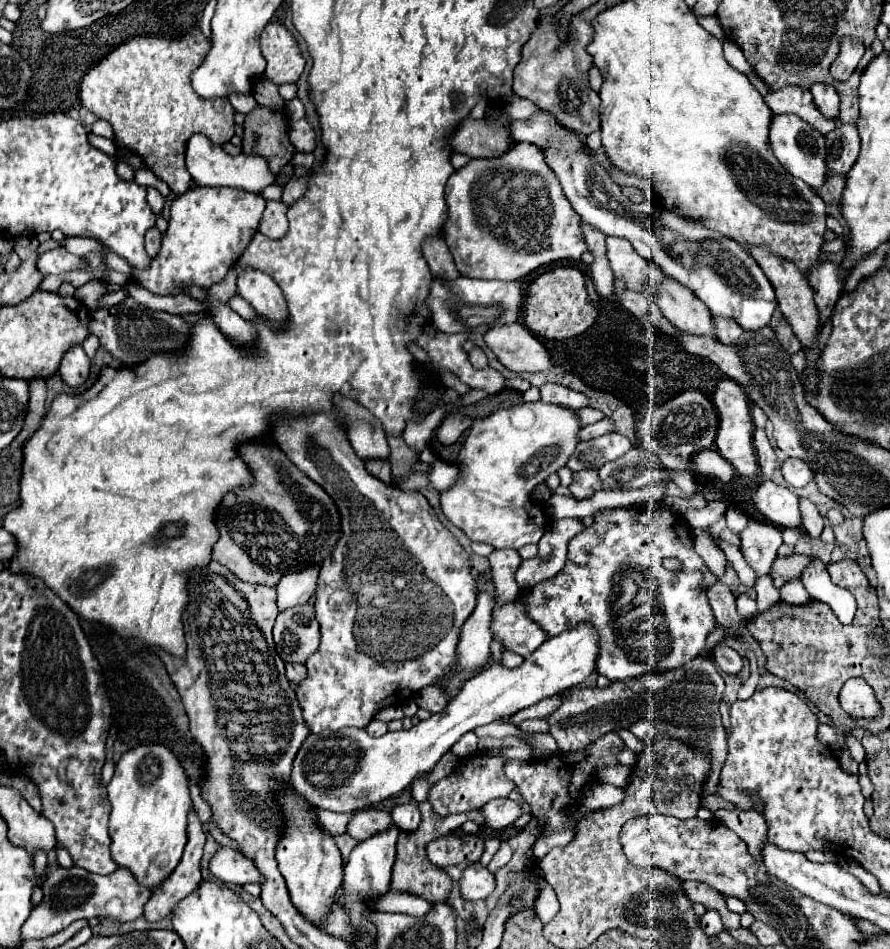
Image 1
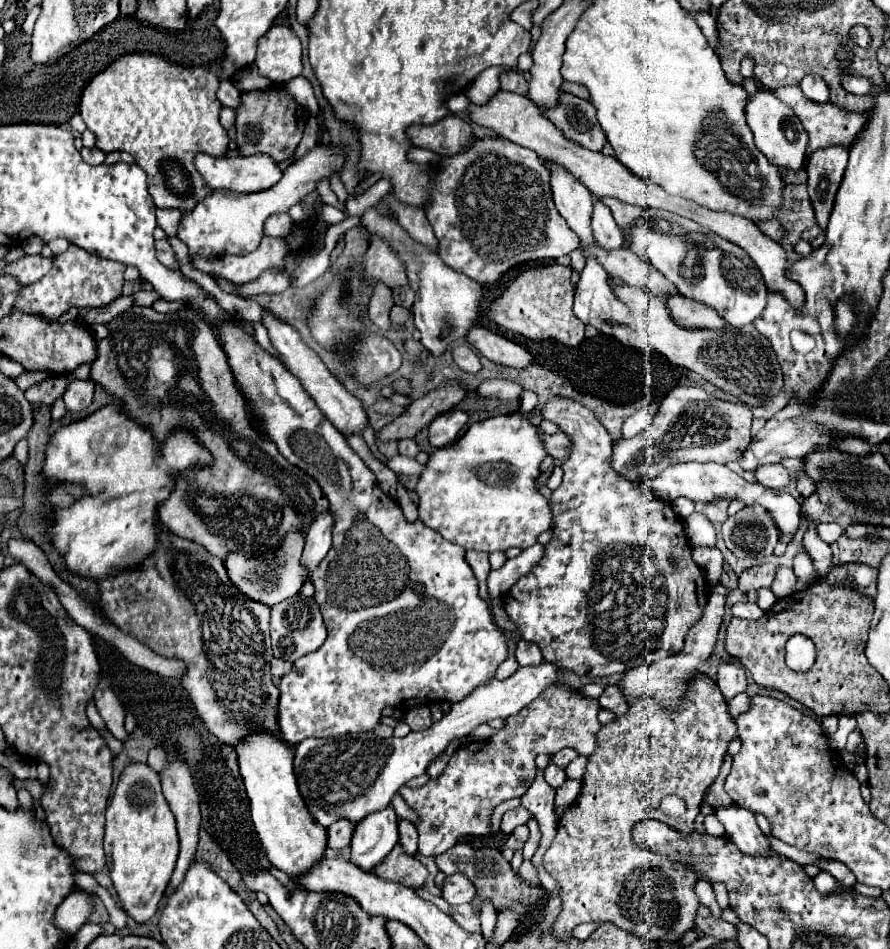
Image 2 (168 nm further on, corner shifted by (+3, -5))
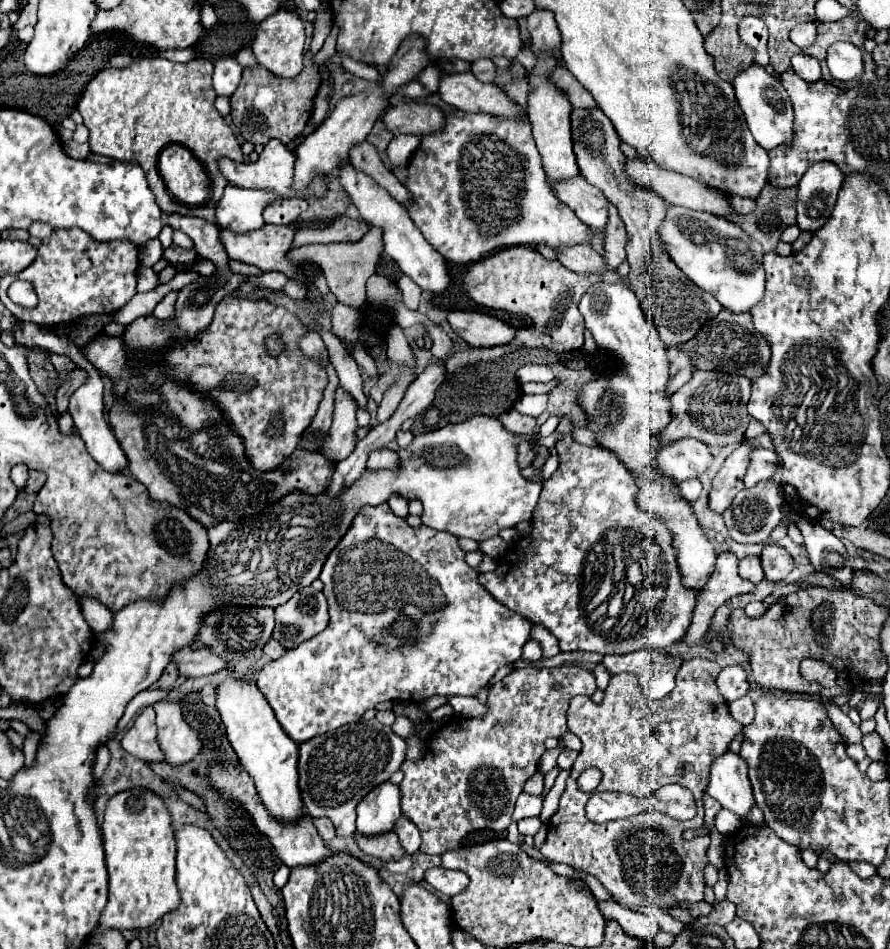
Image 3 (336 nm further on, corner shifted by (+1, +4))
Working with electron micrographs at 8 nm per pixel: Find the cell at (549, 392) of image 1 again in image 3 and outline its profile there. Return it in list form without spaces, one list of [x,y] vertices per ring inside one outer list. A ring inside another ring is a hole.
[[[570,416],[560,418],[556,428],[556,432],[562,434],[562,438],[556,442],[560,466],[550,476],[550,480],[544,482],[540,502],[532,518],[532,534],[510,544],[506,554],[498,558],[498,568],[494,572],[480,574],[480,582],[512,612],[522,614],[534,624],[546,626],[558,638],[562,652],[588,650],[606,656],[676,644],[682,640],[686,628],[692,622],[692,610],[696,606],[698,592],[682,584],[678,550],[672,546],[674,536],[660,516],[650,514],[638,506],[638,482],[632,472],[614,456],[614,452],[576,442],[572,436],[574,428],[576,426]],[[610,526],[638,530],[646,542],[654,542],[654,546],[658,546],[658,554],[662,554],[658,562],[666,562],[666,566],[662,566],[662,574],[666,574],[666,598],[662,598],[658,614],[654,614],[654,618],[642,626],[642,630],[646,630],[646,638],[638,634],[634,642],[630,642],[630,638],[618,638],[618,642],[610,642],[610,638],[594,634],[594,630],[590,630],[590,618],[586,618],[586,610],[582,610],[582,562],[586,562],[586,550],[590,550],[590,542],[594,542],[602,530],[610,530]]]

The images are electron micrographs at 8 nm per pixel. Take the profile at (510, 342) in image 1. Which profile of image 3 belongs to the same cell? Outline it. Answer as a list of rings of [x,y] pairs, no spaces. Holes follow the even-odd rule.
[[[450,312],[448,322],[452,330],[474,348],[506,346],[514,340],[516,334],[514,328],[502,320],[480,312]]]

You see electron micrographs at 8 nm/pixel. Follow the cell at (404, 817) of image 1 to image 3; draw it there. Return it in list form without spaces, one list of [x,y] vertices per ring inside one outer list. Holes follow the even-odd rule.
[[[400,816],[396,826],[394,826],[394,832],[398,834],[402,848],[408,854],[418,852],[418,848],[420,848],[420,830],[416,828],[416,824],[412,820],[408,820],[406,816]]]

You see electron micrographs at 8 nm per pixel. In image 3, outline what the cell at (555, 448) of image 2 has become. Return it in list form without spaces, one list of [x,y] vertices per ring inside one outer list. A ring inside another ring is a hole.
[[[516,410],[504,412],[504,414],[500,414],[500,418],[502,418],[502,424],[506,424],[506,428],[512,430],[512,432],[516,432],[516,434],[530,436],[530,434],[534,434],[536,428],[538,428],[536,418],[532,418],[532,416],[524,416],[524,414],[518,414]]]

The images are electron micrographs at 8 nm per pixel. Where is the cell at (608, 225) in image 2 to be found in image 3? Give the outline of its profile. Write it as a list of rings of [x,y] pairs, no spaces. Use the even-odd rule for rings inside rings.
[[[582,176],[572,178],[570,182],[552,184],[552,190],[564,204],[568,204],[576,212],[576,216],[584,224],[596,230],[604,230],[608,222],[608,200],[602,190],[590,186]]]

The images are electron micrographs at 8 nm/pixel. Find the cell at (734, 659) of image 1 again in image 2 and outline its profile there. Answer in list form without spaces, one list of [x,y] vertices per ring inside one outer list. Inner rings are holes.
[[[722,663],[718,669],[718,689],[724,695],[724,699],[732,699],[738,693],[746,691],[746,673],[742,667],[734,665],[734,663]]]

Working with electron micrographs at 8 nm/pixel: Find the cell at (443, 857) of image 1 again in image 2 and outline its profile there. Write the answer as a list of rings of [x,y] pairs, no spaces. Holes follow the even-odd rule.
[[[458,843],[456,847],[452,847],[450,851],[442,853],[436,857],[436,865],[438,869],[444,873],[444,875],[454,875],[458,871],[462,871],[474,885],[476,885],[476,899],[472,901],[472,909],[476,915],[480,915],[480,909],[482,909],[482,903],[486,899],[492,901],[496,913],[502,913],[506,909],[514,909],[516,905],[526,905],[528,909],[534,909],[534,907],[542,907],[542,901],[544,901],[544,887],[532,887],[528,881],[522,881],[522,877],[518,875],[518,871],[514,871],[510,867],[510,861],[506,861],[502,857],[502,853],[498,849],[492,849],[492,847],[484,847],[480,851],[472,849],[470,845],[462,845]]]

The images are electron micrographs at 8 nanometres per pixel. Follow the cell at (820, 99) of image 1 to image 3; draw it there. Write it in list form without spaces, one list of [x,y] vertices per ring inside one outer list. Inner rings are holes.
[[[796,54],[792,58],[792,70],[810,84],[814,84],[814,82],[818,82],[818,78],[822,78],[820,62],[816,58],[810,58],[810,56],[804,56],[804,54]]]

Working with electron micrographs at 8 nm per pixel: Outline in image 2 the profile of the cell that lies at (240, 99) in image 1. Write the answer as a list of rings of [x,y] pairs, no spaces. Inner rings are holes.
[[[220,79],[220,87],[218,87],[216,97],[226,107],[236,109],[240,105],[240,91],[236,89],[236,85],[230,79]]]

